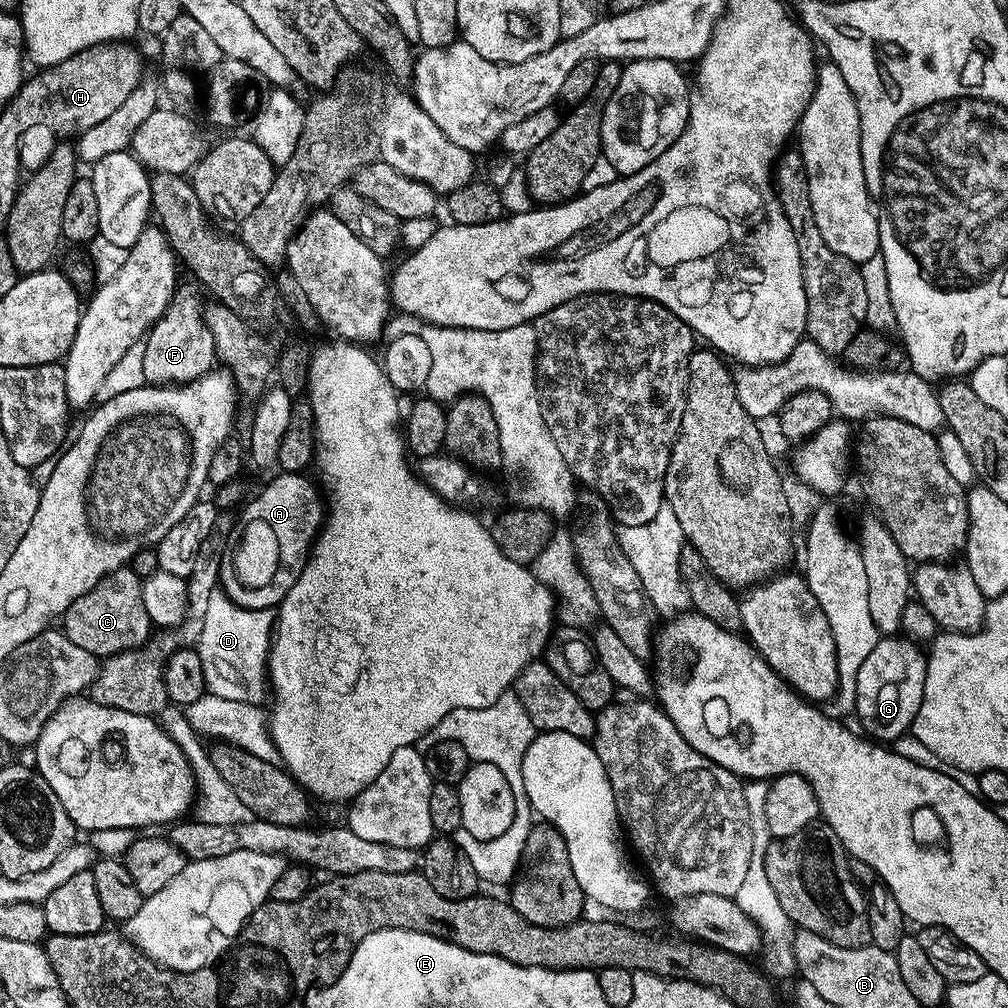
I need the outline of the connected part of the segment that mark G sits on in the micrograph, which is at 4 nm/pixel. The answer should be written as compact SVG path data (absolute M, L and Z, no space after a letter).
M906 636L881 637L858 670L854 710L862 729L878 742L894 742L905 735L921 708L928 673L927 655L913 639Z

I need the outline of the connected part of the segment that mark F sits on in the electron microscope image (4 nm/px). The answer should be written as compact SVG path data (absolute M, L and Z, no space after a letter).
M183 294L173 297L165 312L148 329L143 346L144 378L148 382L198 380L213 367L217 359L214 338L204 325L202 304L199 304L194 297Z

